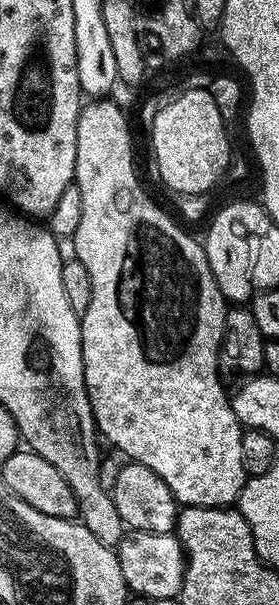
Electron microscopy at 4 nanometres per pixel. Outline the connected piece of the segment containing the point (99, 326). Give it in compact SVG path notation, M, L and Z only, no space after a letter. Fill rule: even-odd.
M97 98L92 102L86 103L79 114L79 122L75 130L75 174L73 179L79 190L79 198L83 198L83 214L79 217L79 226L73 235L75 242L75 250L77 251L77 260L83 262L83 266L87 266L87 274L91 274L91 306L87 306L85 312L80 313L81 318L81 349L83 350L83 374L85 375L85 389L90 398L90 406L93 411L94 422L98 433L103 437L104 443L114 444L119 451L125 455L134 464L142 464L147 466L147 470L155 470L155 474L159 474L159 478L163 478L163 482L167 482L167 486L171 490L171 494L177 499L178 505L190 508L191 506L211 506L212 508L224 508L233 506L237 503L237 497L240 496L243 486L247 479L247 473L243 466L243 442L241 441L242 427L241 423L235 418L235 410L233 409L233 401L230 393L225 393L225 388L221 385L223 379L222 373L217 367L217 355L221 352L221 340L225 336L225 310L227 301L225 296L219 290L219 286L215 282L215 278L211 274L211 266L205 257L205 250L200 239L197 240L193 236L188 236L151 197L145 193L145 188L141 185L141 180L137 177L137 172L133 169L133 136L129 133L129 120L125 117L125 112L117 104L112 104L112 99Z

